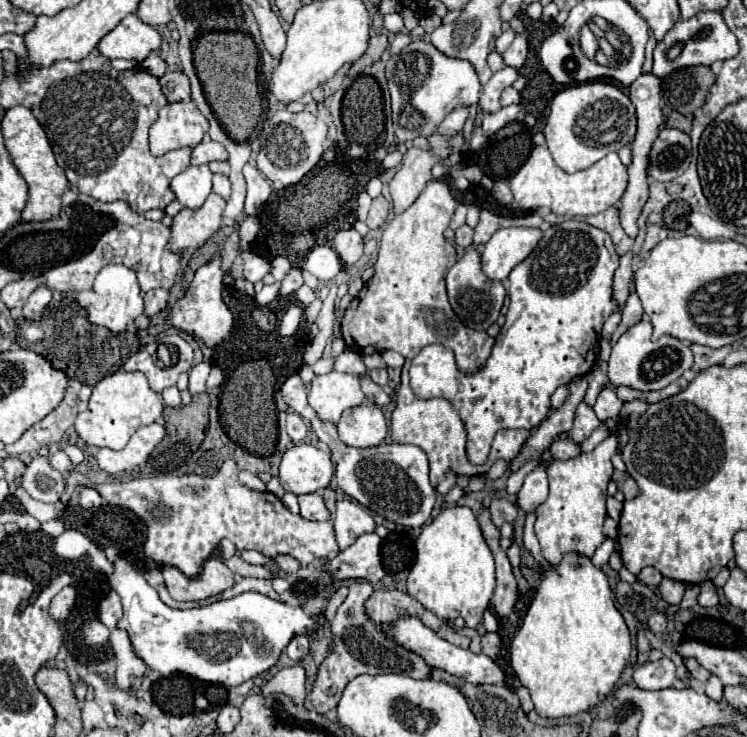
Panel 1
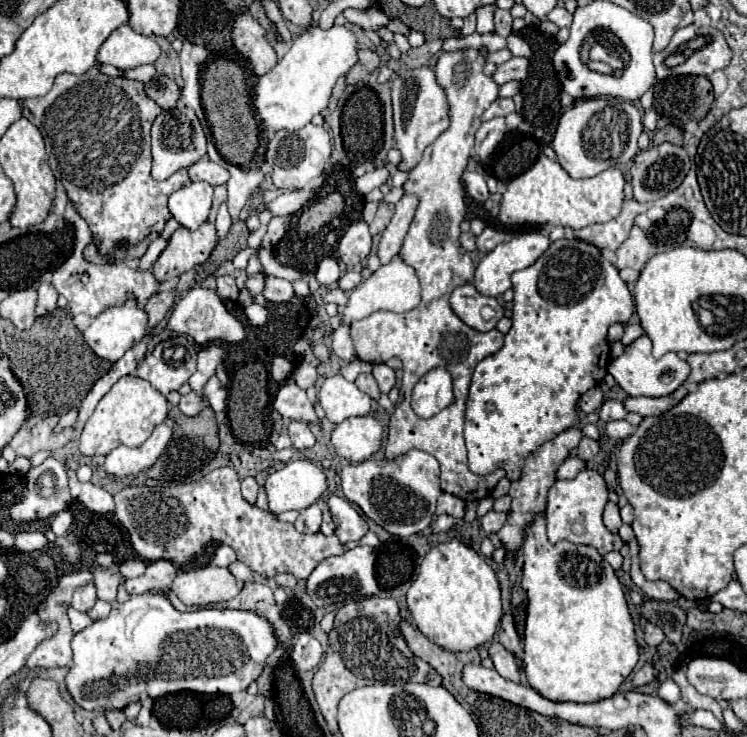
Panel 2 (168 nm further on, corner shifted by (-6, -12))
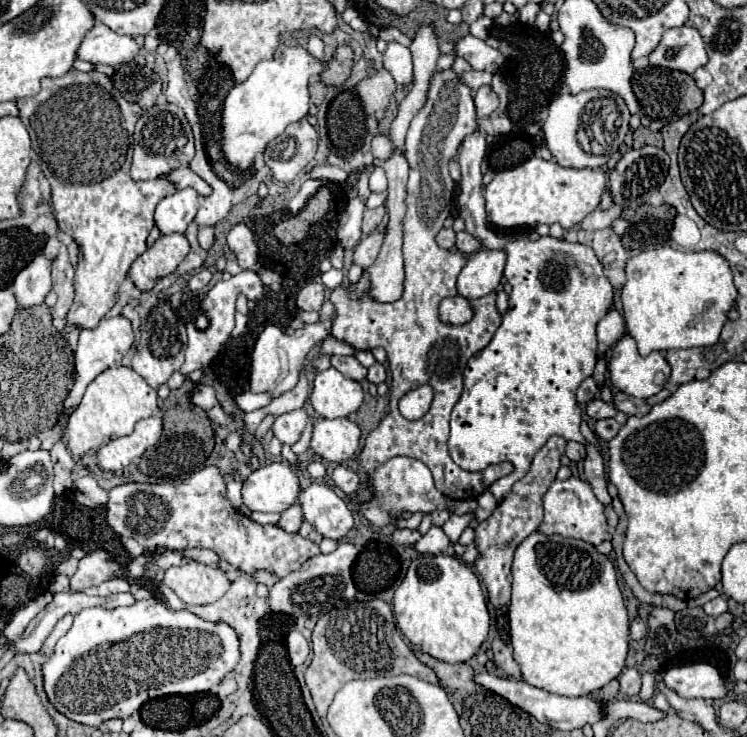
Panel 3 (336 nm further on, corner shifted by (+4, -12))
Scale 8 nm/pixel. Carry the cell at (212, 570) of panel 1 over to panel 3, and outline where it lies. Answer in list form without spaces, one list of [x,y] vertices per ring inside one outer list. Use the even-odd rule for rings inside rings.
[[[199,562],[185,566],[173,566],[165,572],[163,582],[185,604],[211,604],[229,590],[229,580],[219,568],[211,568]]]

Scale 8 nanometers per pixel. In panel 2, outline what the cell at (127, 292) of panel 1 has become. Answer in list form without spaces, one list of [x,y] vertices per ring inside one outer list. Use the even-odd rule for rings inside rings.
[[[131,298],[95,316],[91,326],[83,332],[83,338],[101,360],[115,362],[145,334],[147,314]]]

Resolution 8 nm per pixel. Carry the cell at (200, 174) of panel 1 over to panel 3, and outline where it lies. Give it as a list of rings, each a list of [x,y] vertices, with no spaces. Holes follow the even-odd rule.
[[[193,188],[177,190],[175,194],[161,200],[155,210],[155,224],[159,226],[161,234],[185,232],[197,214],[197,204],[199,194]]]

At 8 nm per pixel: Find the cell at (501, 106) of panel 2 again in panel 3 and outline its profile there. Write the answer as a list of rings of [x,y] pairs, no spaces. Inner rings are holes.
[[[481,86],[475,90],[475,108],[477,108],[477,118],[487,118],[491,116],[499,106],[497,94],[491,90],[491,86]]]

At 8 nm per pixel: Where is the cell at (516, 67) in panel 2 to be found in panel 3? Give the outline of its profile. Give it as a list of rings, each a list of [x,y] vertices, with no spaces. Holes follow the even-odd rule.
[[[471,70],[471,72],[461,74],[461,78],[463,78],[463,82],[465,82],[467,86],[471,86],[473,90],[477,90],[477,88],[481,88],[481,86],[491,84],[493,74],[491,74],[491,72],[477,72],[477,70]]]

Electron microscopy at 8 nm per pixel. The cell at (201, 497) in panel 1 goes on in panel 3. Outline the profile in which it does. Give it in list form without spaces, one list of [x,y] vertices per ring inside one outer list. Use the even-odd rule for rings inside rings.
[[[205,466],[203,470],[189,474],[179,482],[170,480],[160,484],[127,483],[123,486],[115,486],[109,492],[107,524],[121,538],[135,538],[147,552],[155,552],[157,548],[169,548],[169,550],[209,548],[217,552],[221,560],[227,560],[233,568],[249,576],[253,576],[257,570],[267,570],[277,574],[279,578],[285,578],[289,572],[301,568],[305,560],[321,554],[319,546],[313,544],[309,538],[303,538],[301,534],[287,534],[279,526],[271,526],[271,524],[261,526],[251,518],[247,518],[245,514],[241,516],[241,512],[235,510],[225,496],[225,480],[217,466]]]

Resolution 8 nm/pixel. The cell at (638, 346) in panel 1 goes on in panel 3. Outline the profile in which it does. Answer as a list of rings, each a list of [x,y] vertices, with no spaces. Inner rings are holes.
[[[625,334],[615,348],[609,352],[609,380],[615,388],[619,388],[621,392],[635,396],[635,398],[651,398],[664,387],[669,379],[669,362],[663,358],[661,352],[651,352],[649,356],[641,356],[637,352],[637,342]]]

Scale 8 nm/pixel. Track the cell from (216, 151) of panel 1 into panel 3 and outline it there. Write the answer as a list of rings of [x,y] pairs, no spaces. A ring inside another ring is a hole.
[[[181,166],[177,170],[173,170],[169,174],[169,180],[177,186],[177,188],[195,188],[201,196],[209,196],[211,194],[211,186],[201,178],[197,176],[189,166]]]

